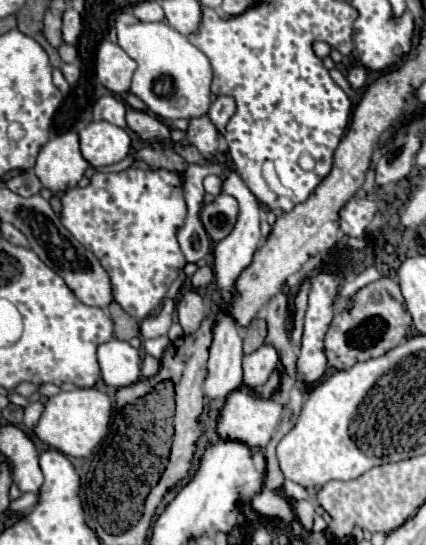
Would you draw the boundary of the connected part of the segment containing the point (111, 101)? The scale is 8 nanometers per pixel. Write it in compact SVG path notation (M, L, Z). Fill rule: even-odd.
M103 96L95 102L93 106L93 120L107 120L115 126L121 126L121 128L127 128L127 122L125 122L125 112L127 112L127 106L121 98L117 96Z

